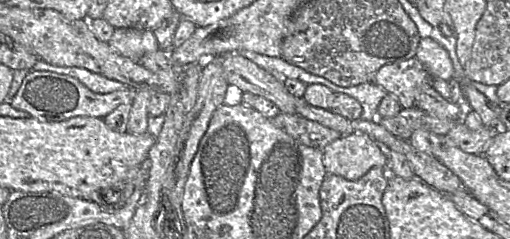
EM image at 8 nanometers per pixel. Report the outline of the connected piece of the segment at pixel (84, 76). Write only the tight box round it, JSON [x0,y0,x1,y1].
[33,60,127,94]

